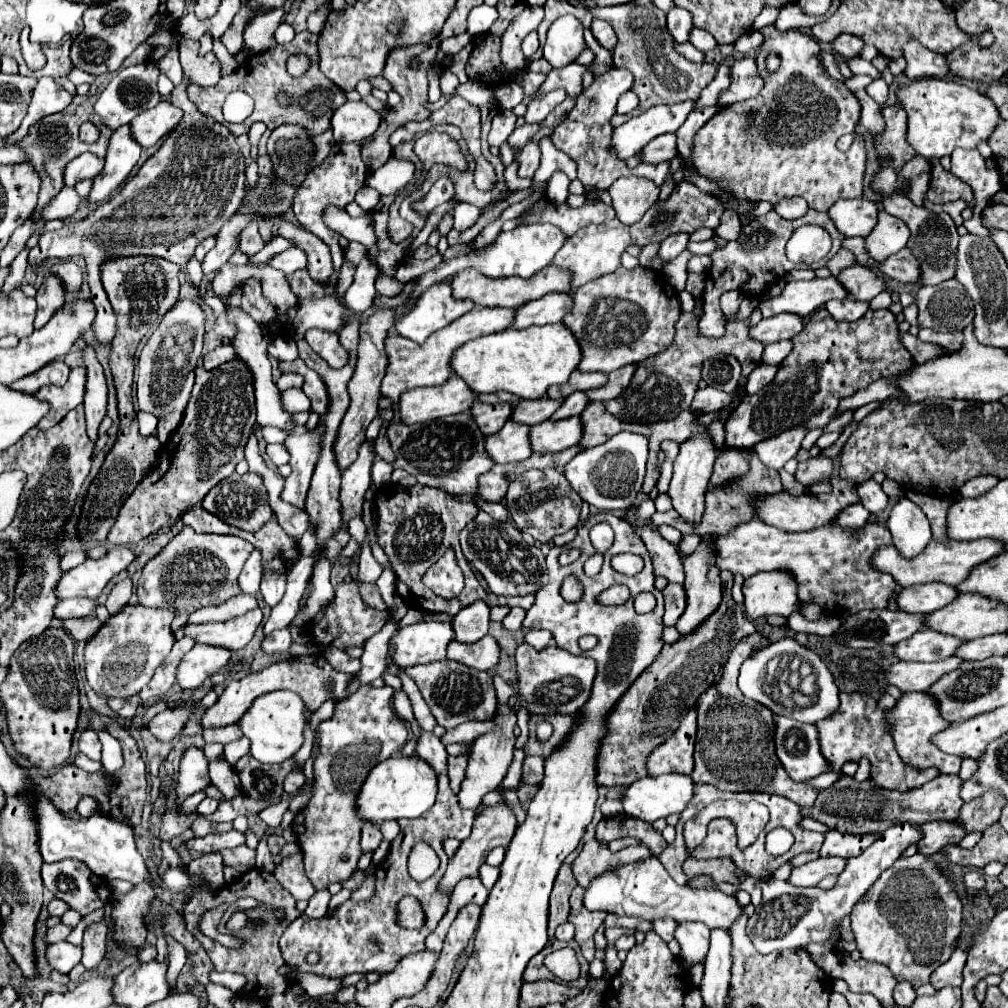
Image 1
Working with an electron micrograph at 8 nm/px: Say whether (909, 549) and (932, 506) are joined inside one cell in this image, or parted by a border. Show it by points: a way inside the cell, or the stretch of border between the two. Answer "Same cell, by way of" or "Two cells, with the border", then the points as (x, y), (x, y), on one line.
Two cells, with the border (905, 496), (918, 505), (928, 518), (932, 540)

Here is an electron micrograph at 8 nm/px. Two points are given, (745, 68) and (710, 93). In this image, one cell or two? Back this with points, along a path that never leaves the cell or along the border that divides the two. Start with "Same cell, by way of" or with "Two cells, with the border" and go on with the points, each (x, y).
Two cells, with the border (718, 103), (718, 99), (721, 98), (721, 96), (725, 94), (727, 90), (729, 90), (730, 85), (732, 84), (732, 71), (729, 65)

